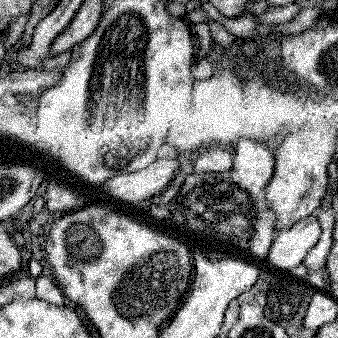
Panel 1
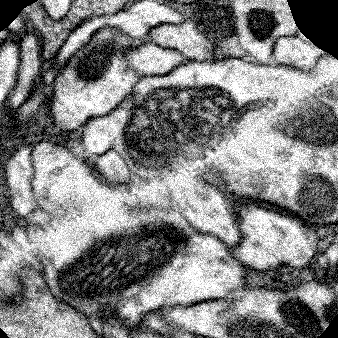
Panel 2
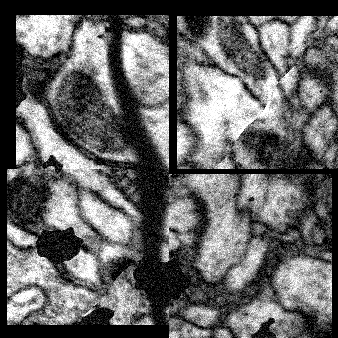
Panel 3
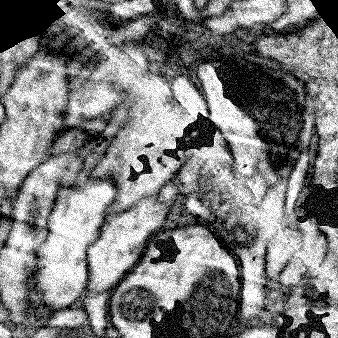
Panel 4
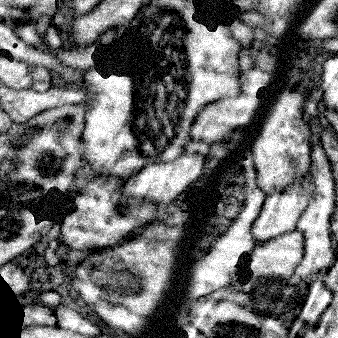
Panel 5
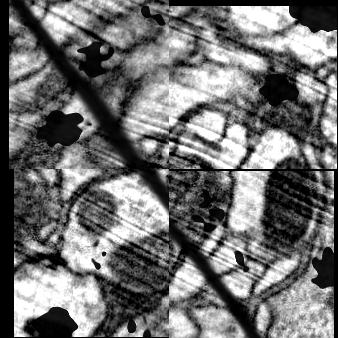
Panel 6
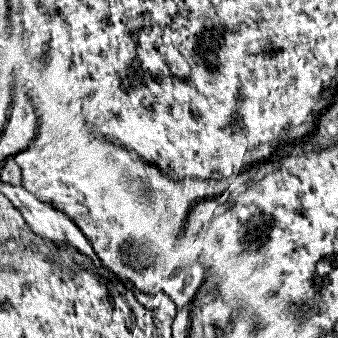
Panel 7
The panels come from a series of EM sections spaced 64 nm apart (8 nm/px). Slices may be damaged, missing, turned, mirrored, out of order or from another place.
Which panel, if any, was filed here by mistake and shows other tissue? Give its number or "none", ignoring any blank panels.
7

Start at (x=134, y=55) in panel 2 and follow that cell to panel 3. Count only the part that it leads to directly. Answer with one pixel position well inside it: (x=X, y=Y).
(x=113, y=225)

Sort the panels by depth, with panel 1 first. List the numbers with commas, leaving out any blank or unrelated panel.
1, 5, 2, 3, 6, 4

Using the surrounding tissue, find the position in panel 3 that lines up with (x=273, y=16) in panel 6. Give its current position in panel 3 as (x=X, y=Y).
(x=294, y=286)

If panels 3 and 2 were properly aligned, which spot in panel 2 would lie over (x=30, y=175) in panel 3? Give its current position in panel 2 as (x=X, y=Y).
(x=236, y=45)

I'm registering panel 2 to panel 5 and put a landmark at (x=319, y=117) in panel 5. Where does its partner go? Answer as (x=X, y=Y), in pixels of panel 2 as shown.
(x=40, y=66)

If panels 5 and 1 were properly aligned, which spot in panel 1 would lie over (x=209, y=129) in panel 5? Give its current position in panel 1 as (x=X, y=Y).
(x=176, y=139)

